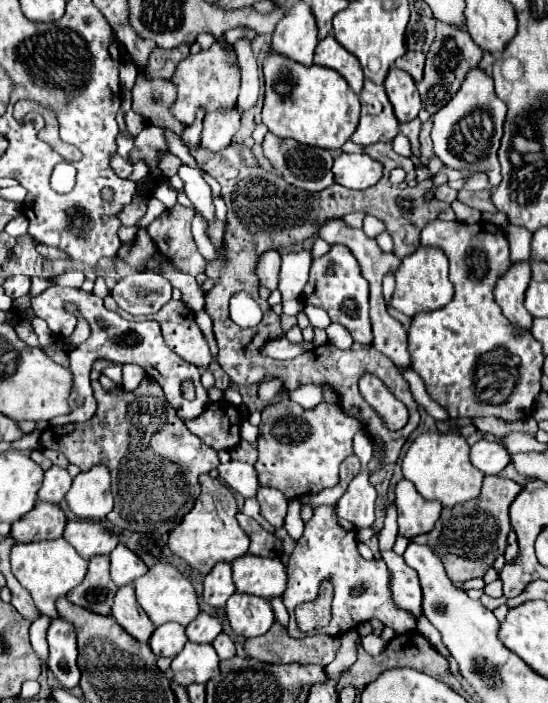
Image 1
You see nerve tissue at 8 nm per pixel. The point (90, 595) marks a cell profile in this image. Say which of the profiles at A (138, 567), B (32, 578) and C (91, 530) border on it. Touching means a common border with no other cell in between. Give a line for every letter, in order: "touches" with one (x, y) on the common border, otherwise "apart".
A: touches (110, 574)
B: touches (82, 580)
C: touches (98, 554)

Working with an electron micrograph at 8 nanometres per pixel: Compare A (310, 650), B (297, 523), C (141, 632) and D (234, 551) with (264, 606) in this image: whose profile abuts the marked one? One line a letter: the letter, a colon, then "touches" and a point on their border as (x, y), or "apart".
A: touches (260, 634)
B: apart
C: apart
D: apart

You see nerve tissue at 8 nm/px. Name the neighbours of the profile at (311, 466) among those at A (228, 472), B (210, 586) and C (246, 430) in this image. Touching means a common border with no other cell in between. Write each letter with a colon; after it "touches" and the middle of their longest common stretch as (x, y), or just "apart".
A: touches (257, 475)
B: apart
C: touches (257, 435)

